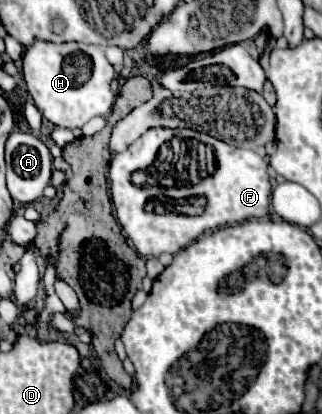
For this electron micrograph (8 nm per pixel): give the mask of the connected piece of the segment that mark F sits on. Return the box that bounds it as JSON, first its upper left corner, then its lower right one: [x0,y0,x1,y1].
[108,127,272,259]

